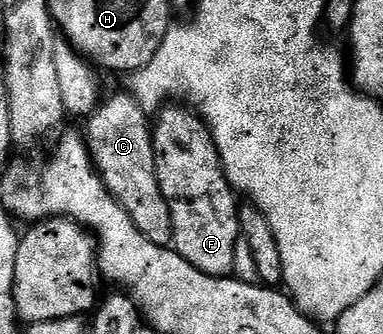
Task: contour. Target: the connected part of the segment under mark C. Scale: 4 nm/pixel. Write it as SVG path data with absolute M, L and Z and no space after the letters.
M127 91L117 96L101 99L96 111L87 117L88 132L86 143L92 162L96 165L102 182L116 197L116 201L130 214L134 226L142 230L142 234L150 242L163 248L172 244L174 222L170 218L170 206L166 198L162 198L162 190L158 186L156 167L154 166L154 146L152 145L152 129L149 113Z

